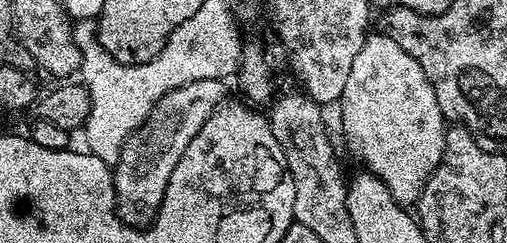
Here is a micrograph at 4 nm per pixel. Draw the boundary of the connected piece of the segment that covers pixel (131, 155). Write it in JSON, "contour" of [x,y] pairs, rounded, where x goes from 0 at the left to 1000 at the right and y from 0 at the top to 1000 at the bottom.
{"contour":[[[440,317],[383,329],[323,387],[292,465],[288,498],[247,568],[237,646],[225,671],[221,737],[231,868],[252,926],[274,934],[298,918],[304,897],[298,864],[325,844],[339,712],[351,658],[359,658],[359,626],[367,626],[367,593],[391,560],[391,527],[398,527],[408,486],[444,416],[442,337]]]}

